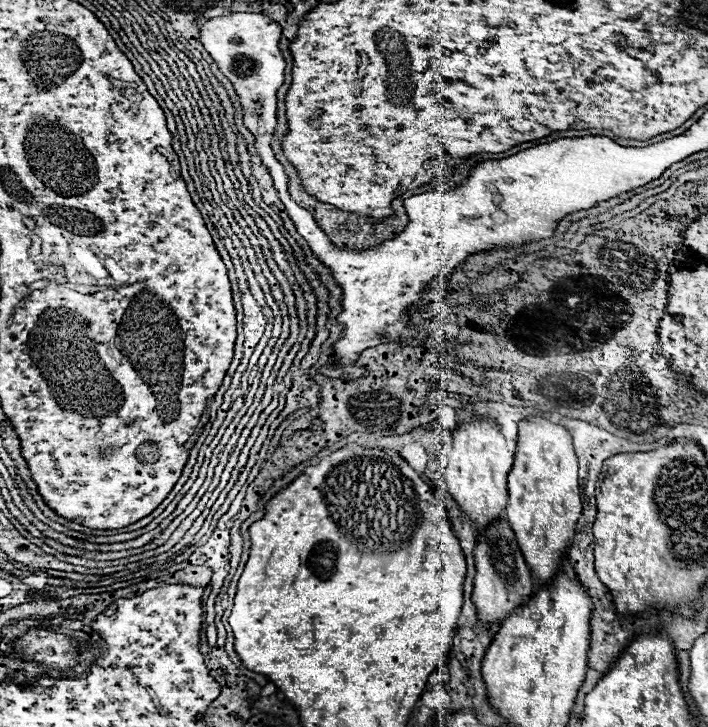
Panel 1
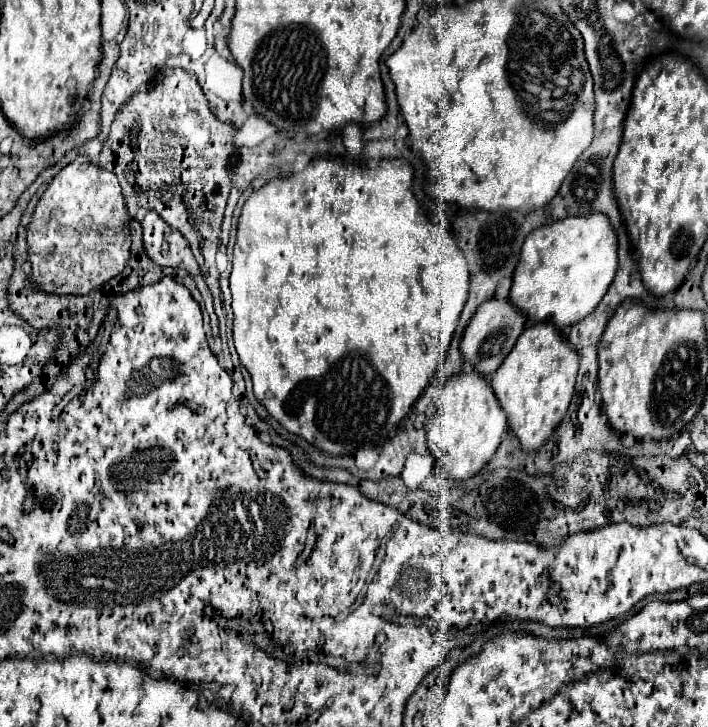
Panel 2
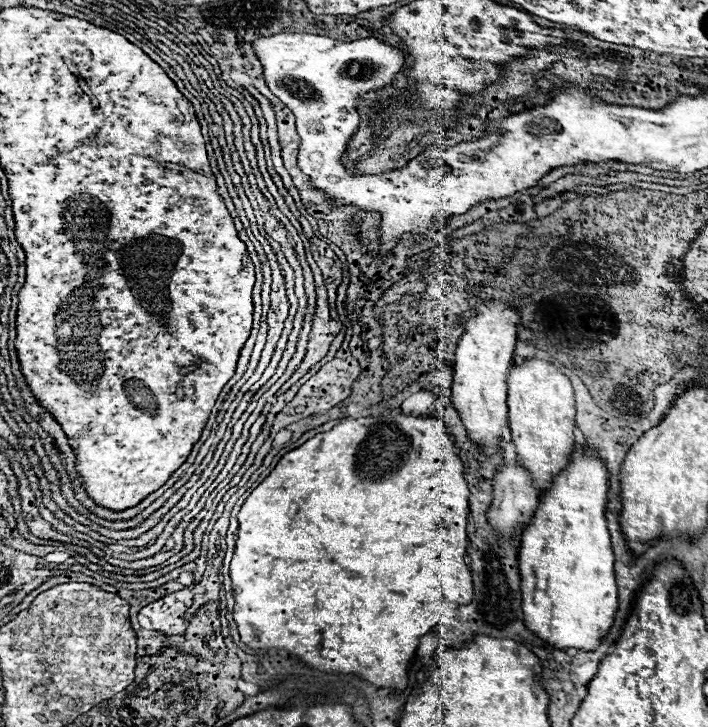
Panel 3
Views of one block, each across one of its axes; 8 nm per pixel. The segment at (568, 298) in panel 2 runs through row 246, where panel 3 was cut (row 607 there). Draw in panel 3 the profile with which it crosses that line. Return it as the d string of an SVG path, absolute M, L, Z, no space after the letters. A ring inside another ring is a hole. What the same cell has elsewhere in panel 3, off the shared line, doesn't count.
M574 452L570 464L554 478L552 486L542 494L540 506L522 532L518 570L522 588L522 610L524 624L530 632L542 638L548 646L558 650L578 648L596 650L602 638L614 624L614 614L618 608L618 592L614 580L614 554L610 544L610 534L606 528L606 492L608 492L608 472L596 456L590 452Z

